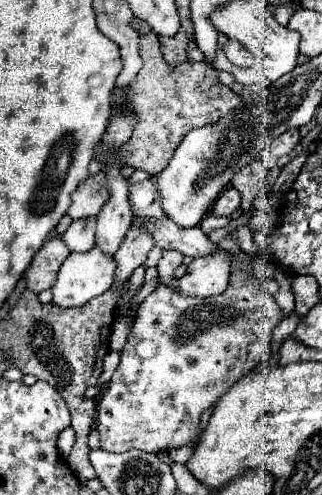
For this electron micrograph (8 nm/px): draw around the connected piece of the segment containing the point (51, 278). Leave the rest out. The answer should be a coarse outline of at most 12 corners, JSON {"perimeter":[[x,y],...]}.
{"perimeter":[[49,238],[25,272],[35,294],[55,284],[69,256],[61,238]]}

